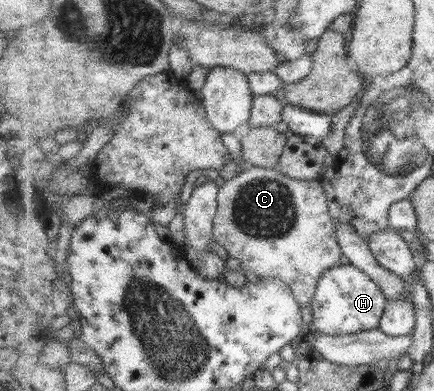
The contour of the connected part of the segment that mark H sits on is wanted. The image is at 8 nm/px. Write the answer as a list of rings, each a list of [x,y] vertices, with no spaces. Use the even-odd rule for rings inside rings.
[[[350,263],[330,268],[324,272],[311,304],[313,318],[311,330],[335,336],[379,330],[388,299],[380,285],[360,268]]]

